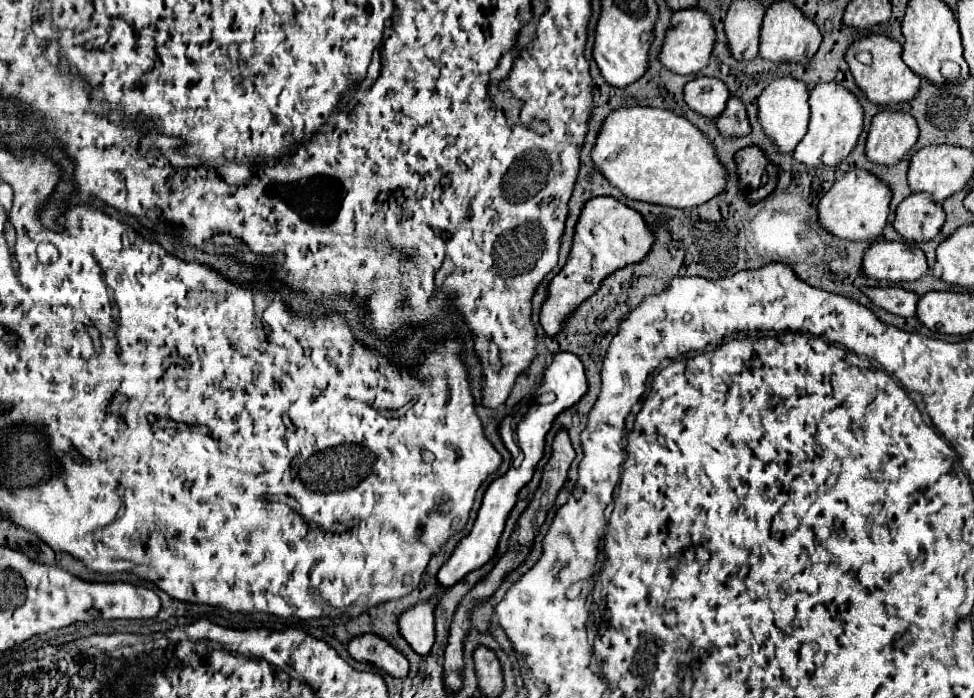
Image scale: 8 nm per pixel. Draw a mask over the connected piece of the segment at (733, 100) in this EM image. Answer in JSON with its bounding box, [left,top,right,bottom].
[718,97,750,135]

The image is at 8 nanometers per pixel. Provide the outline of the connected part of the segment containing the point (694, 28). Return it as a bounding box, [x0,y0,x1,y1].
[660,7,716,75]

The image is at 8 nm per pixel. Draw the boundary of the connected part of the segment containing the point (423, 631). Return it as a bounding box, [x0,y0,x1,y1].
[398,597,440,655]

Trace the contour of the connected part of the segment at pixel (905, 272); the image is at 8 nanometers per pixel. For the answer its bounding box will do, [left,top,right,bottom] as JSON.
[864,241,928,281]

